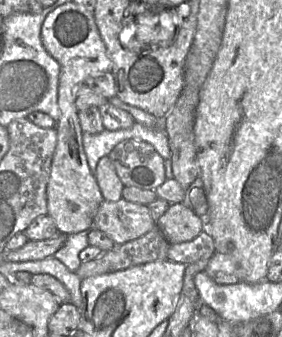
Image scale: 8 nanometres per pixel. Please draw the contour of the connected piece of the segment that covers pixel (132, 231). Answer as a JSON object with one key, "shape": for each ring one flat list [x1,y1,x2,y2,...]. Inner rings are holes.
{"shape":[[122,198,118,201,104,200,93,220,93,227,105,233,116,245,145,235,155,224,147,205]]}

